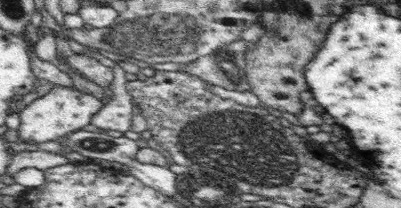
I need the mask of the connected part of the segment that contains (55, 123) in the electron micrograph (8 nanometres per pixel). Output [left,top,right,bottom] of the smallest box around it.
[16,85,105,145]

